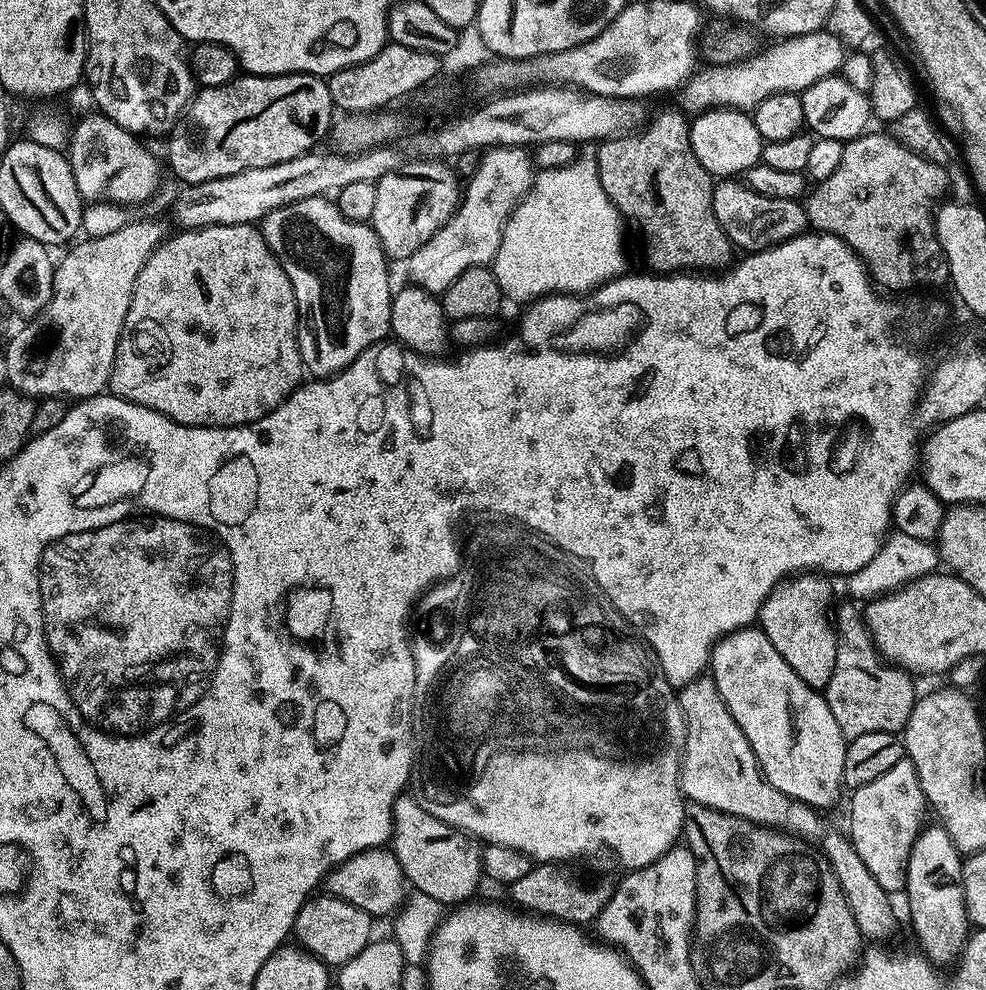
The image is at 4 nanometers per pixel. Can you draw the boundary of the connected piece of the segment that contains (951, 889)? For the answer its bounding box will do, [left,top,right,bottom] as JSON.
[908,826,970,966]

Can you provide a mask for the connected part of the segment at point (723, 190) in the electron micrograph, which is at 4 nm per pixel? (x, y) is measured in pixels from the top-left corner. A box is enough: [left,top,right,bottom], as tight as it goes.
[712,178,809,254]

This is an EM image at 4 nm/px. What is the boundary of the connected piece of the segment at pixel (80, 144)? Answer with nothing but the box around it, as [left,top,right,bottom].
[66,114,160,202]

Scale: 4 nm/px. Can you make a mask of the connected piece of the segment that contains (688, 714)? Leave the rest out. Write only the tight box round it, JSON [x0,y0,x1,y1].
[678,674,824,842]

